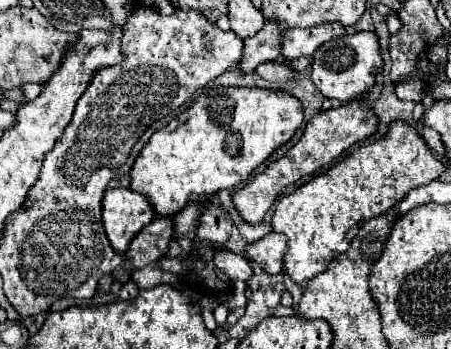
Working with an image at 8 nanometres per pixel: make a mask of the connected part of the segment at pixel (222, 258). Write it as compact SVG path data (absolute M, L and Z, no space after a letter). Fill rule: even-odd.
M217 252L217 256L213 258L215 266L225 272L231 280L243 280L243 282L249 282L251 276L253 276L253 268L249 264L247 258L243 258L241 254L235 254L235 252Z

